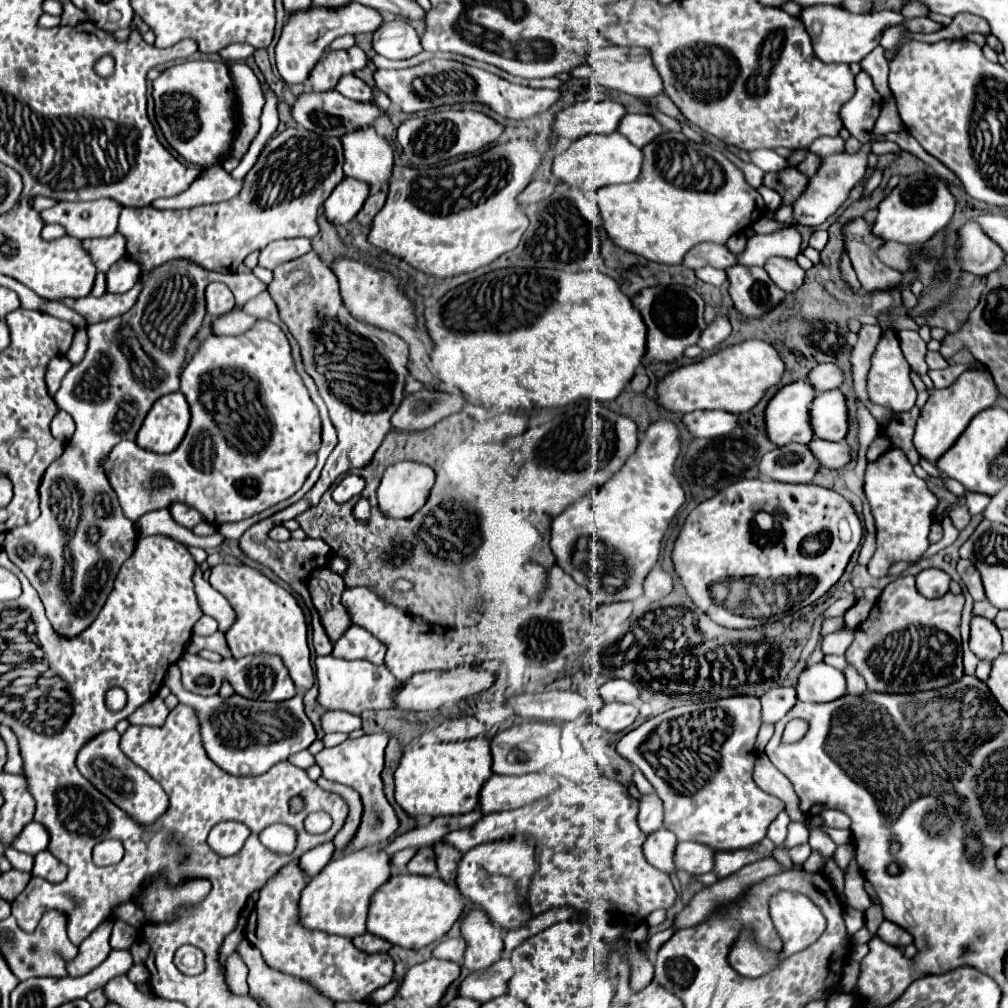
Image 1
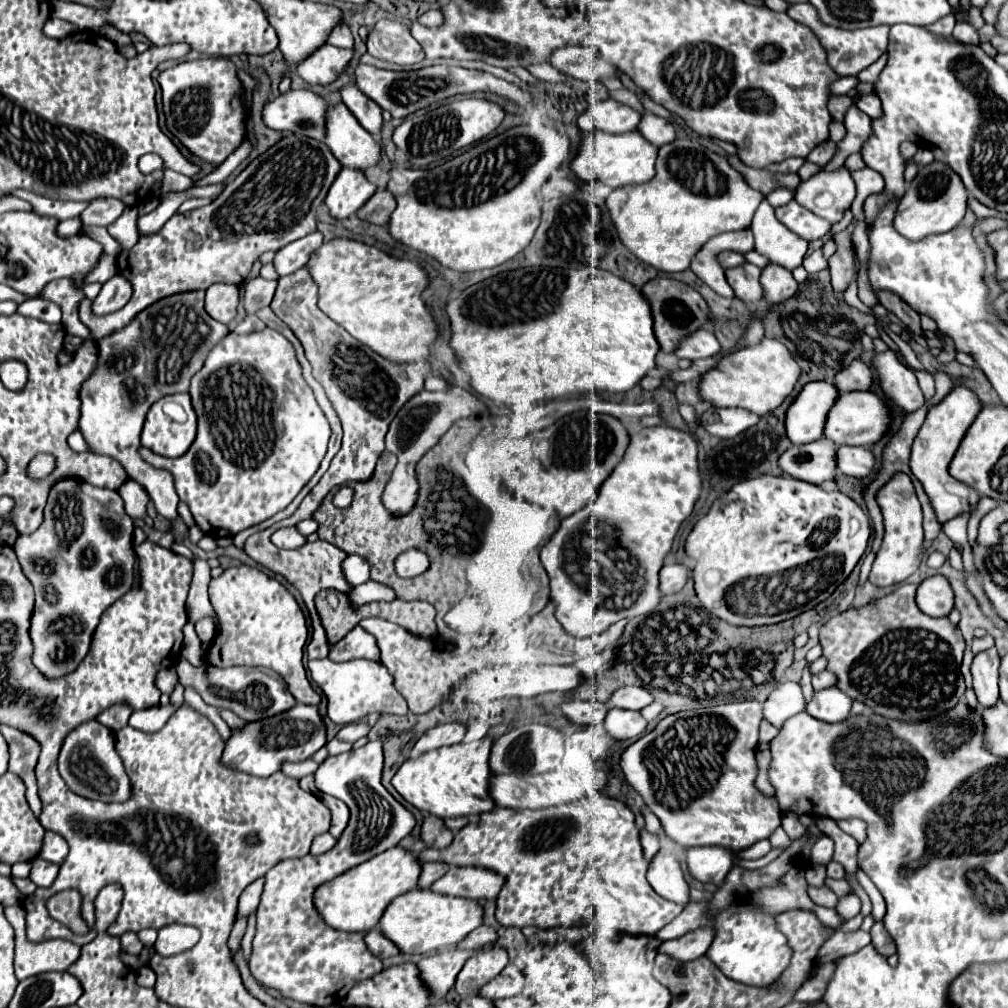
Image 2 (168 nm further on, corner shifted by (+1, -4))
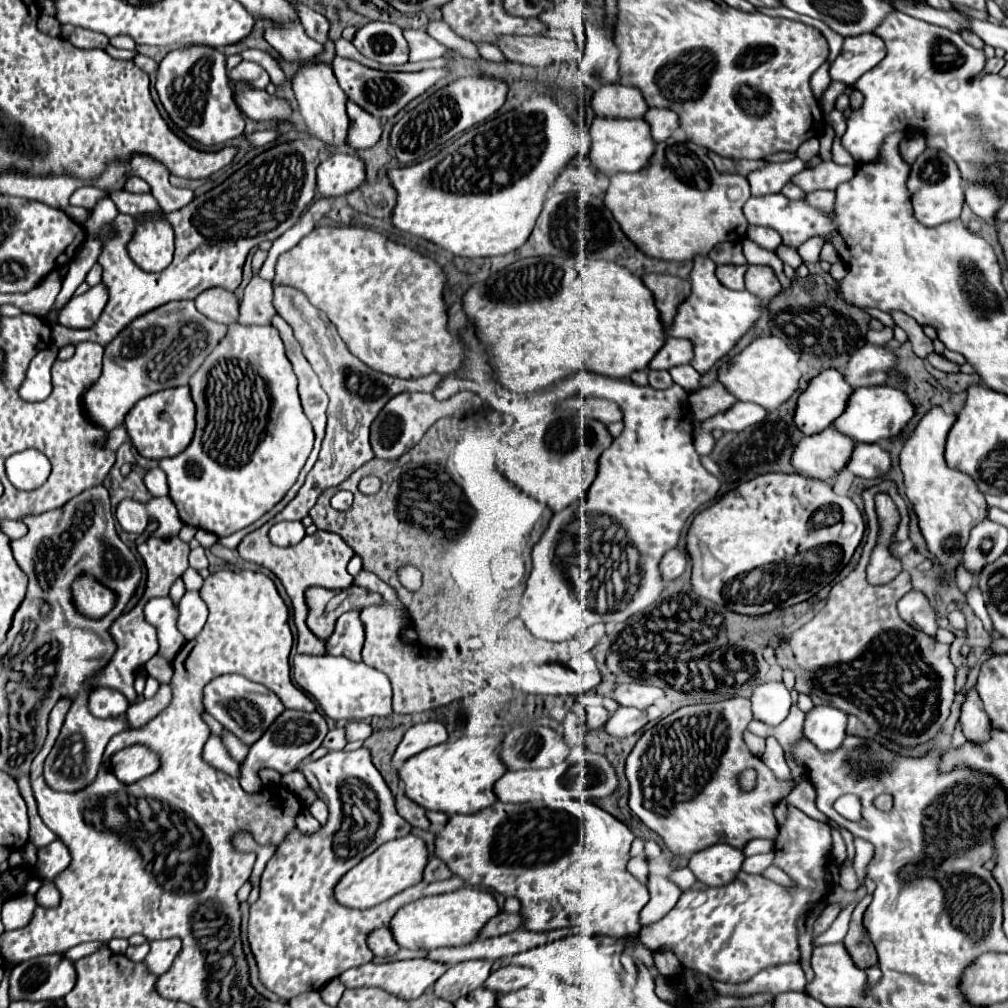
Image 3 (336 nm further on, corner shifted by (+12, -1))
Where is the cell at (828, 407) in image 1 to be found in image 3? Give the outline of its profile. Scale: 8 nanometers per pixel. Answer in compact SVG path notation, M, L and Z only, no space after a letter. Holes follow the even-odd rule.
M886 385L860 387L860 389L854 389L854 393L846 403L844 413L832 423L832 427L838 433L850 439L856 439L860 443L876 443L882 439L896 437L900 429L910 421L912 415L914 415L914 405L906 399L906 395L900 389L892 389Z

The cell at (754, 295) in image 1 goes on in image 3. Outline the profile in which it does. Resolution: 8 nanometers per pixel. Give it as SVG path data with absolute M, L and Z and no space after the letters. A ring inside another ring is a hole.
M718 265L716 267L716 277L720 283L728 289L744 289L744 273L748 265Z

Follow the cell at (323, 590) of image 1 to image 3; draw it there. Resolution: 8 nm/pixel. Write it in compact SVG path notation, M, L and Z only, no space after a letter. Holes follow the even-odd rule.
M350 585L344 591L328 591L322 587L310 587L306 591L306 605L308 605L308 627L310 631L320 637L328 639L334 631L334 623L342 613L360 611L370 605L380 605L384 599L378 593L360 589Z

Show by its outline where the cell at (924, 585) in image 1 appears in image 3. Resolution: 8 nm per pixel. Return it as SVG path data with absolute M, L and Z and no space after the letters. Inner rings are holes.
M910 591L898 601L898 613L906 623L912 623L912 627L936 635L936 611L930 603L930 599L922 591Z

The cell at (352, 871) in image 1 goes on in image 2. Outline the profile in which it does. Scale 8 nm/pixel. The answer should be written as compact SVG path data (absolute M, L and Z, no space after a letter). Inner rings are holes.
M393 846L371 860L347 870L343 876L335 878L333 882L325 882L315 892L315 906L321 912L323 920L333 926L335 930L347 932L369 932L379 924L387 904L395 900L399 894L407 894L417 886L421 874L421 864L411 850L401 846Z

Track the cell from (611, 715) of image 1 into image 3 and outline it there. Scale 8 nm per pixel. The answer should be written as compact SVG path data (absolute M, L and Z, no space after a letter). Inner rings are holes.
M618 707L610 715L604 729L606 729L606 733L610 733L614 737L630 737L630 735L638 733L646 723L648 723L648 717L644 711L640 711L636 707Z

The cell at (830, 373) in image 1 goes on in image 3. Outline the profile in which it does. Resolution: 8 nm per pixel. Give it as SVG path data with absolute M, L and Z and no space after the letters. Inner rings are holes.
M866 343L856 353L852 353L842 375L854 389L884 385L888 373L894 369L894 363L896 357L890 349Z

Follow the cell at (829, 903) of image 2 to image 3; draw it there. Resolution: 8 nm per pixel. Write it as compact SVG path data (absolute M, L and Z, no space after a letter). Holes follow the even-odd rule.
M770 865L762 875L768 877L768 879L772 879L772 881L776 881L778 885L784 885L784 887L792 887L794 885L794 881L782 869L778 869L776 865Z

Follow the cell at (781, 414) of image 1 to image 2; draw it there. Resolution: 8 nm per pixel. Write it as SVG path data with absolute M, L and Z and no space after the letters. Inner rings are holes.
M809 382L787 410L787 436L793 444L815 442L823 436L827 414L839 392L833 382Z

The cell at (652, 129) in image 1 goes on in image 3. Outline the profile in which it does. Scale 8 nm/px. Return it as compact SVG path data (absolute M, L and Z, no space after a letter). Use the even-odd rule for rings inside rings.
M656 107L648 109L644 119L648 121L650 131L652 131L652 139L656 143L666 141L678 129L678 117L670 109L656 109Z

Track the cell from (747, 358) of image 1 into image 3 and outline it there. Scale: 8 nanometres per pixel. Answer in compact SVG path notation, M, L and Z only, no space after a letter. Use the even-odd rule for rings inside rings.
M758 337L744 351L740 351L732 361L718 369L718 381L726 387L730 395L738 401L750 401L764 409L780 407L796 389L798 379L802 377L798 369L798 355L776 337Z

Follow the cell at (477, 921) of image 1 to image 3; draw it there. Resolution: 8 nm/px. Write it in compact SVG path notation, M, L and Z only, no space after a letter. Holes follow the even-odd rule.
M484 959L456 963L434 983L432 987L434 995L440 999L456 1001L458 997L480 987L490 975L490 969L492 969L492 961L484 961Z

